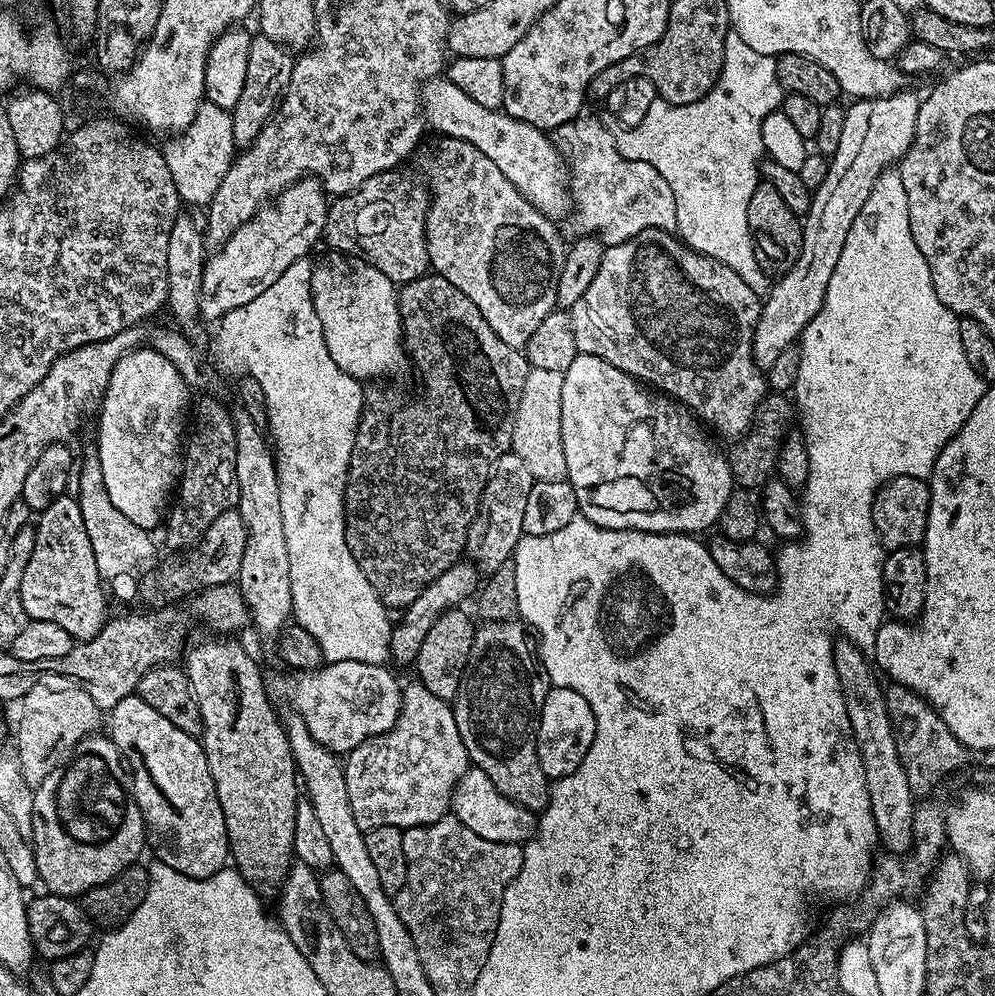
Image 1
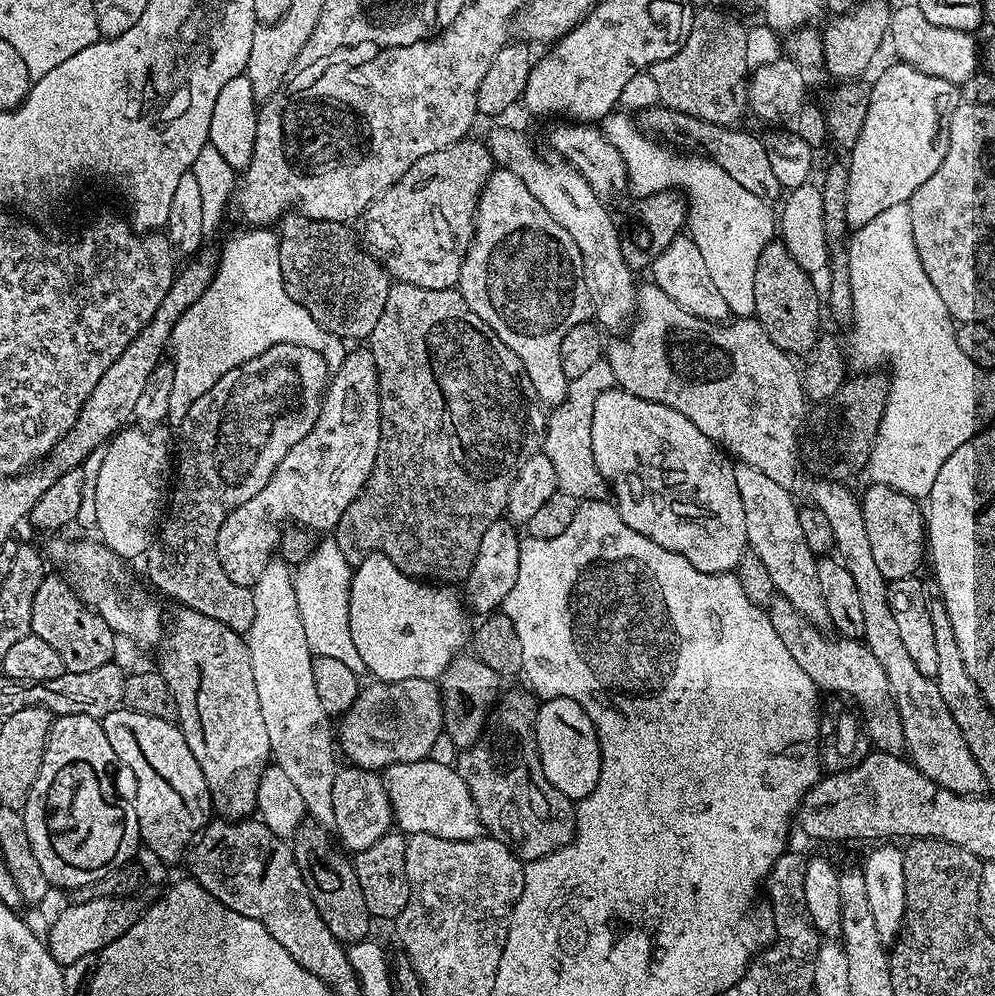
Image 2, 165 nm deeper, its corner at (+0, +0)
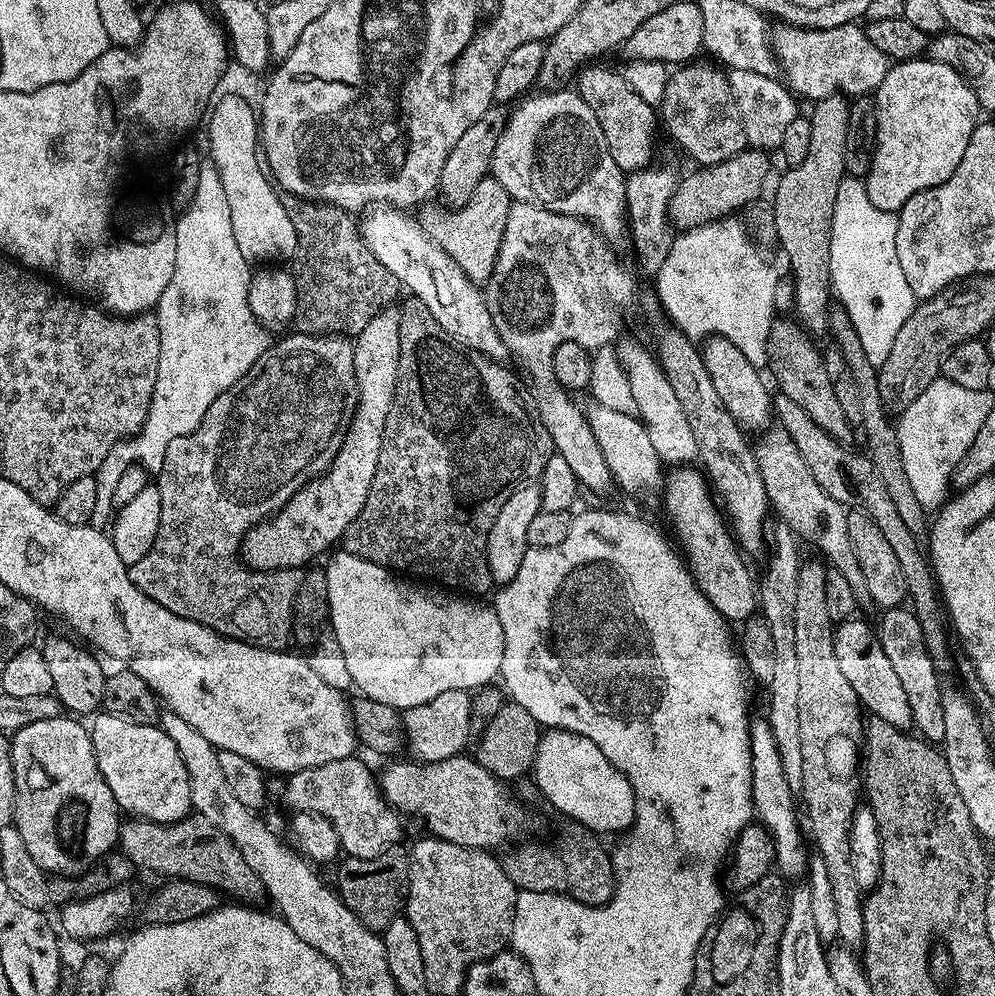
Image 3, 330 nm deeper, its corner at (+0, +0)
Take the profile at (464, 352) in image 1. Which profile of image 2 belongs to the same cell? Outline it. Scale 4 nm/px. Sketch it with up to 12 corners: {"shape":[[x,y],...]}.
{"shape":[[393,283],[334,538],[463,582],[546,412],[459,291]]}

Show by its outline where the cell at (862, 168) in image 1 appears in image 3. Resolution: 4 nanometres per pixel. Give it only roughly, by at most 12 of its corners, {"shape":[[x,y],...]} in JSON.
{"shape":[[942,61],[893,63],[874,93],[878,210],[954,174],[977,89]]}

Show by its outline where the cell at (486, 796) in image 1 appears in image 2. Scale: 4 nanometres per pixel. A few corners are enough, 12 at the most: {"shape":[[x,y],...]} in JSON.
{"shape":[[451,763],[390,764],[405,834],[480,839],[478,806]]}

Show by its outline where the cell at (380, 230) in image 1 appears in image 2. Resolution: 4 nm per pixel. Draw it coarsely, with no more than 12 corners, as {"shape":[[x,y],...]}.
{"shape":[[465,138],[362,213],[389,277],[455,289],[494,161]]}

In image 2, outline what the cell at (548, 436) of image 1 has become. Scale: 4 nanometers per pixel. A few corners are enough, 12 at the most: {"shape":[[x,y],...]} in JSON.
{"shape":[[601,358],[568,381],[542,433],[556,487],[578,502],[606,485],[590,446],[592,407],[616,384]]}

